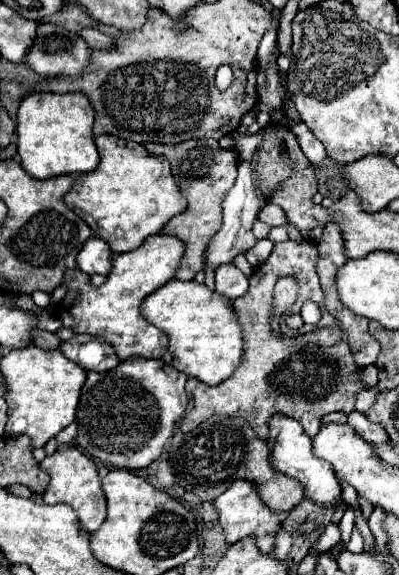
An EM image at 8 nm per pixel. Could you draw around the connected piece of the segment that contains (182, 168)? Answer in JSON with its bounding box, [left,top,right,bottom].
[145,138,235,280]

